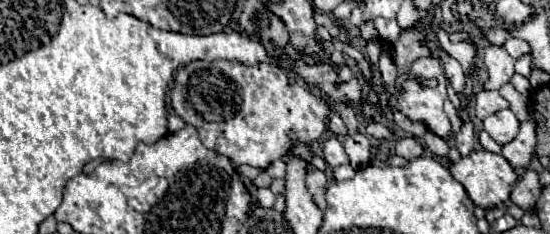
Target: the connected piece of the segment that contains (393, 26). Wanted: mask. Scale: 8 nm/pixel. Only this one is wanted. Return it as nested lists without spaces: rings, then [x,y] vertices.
[[[377,17],[375,25],[377,25],[377,31],[379,31],[381,39],[385,39],[385,41],[397,41],[397,37],[401,33],[401,27],[399,27],[399,23],[395,19]]]

